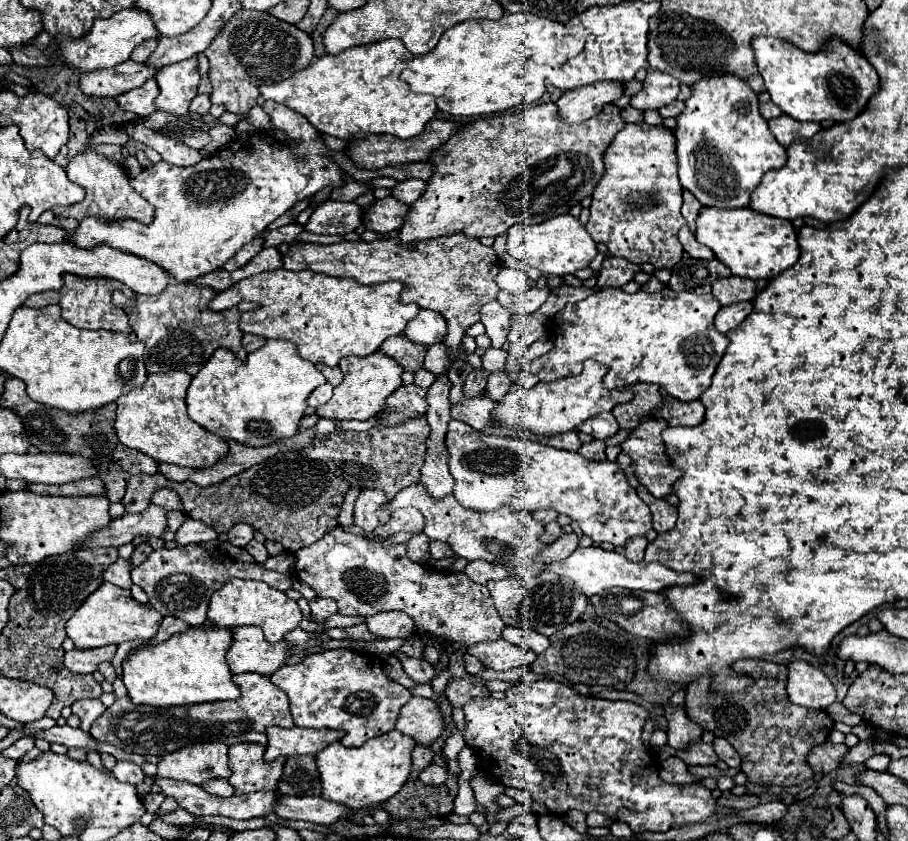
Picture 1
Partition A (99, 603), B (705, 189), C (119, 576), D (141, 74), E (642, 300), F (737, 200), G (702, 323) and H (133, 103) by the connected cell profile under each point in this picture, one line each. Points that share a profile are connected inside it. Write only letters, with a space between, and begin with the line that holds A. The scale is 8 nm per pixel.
A
B F
C
D
E G
H

